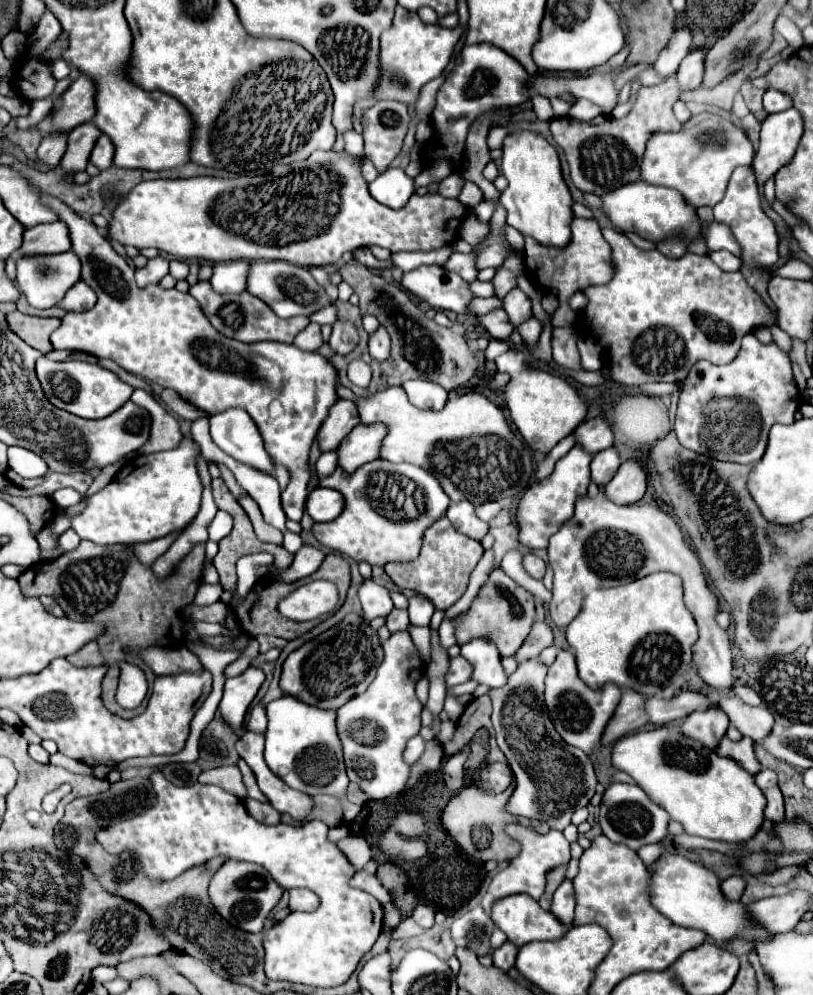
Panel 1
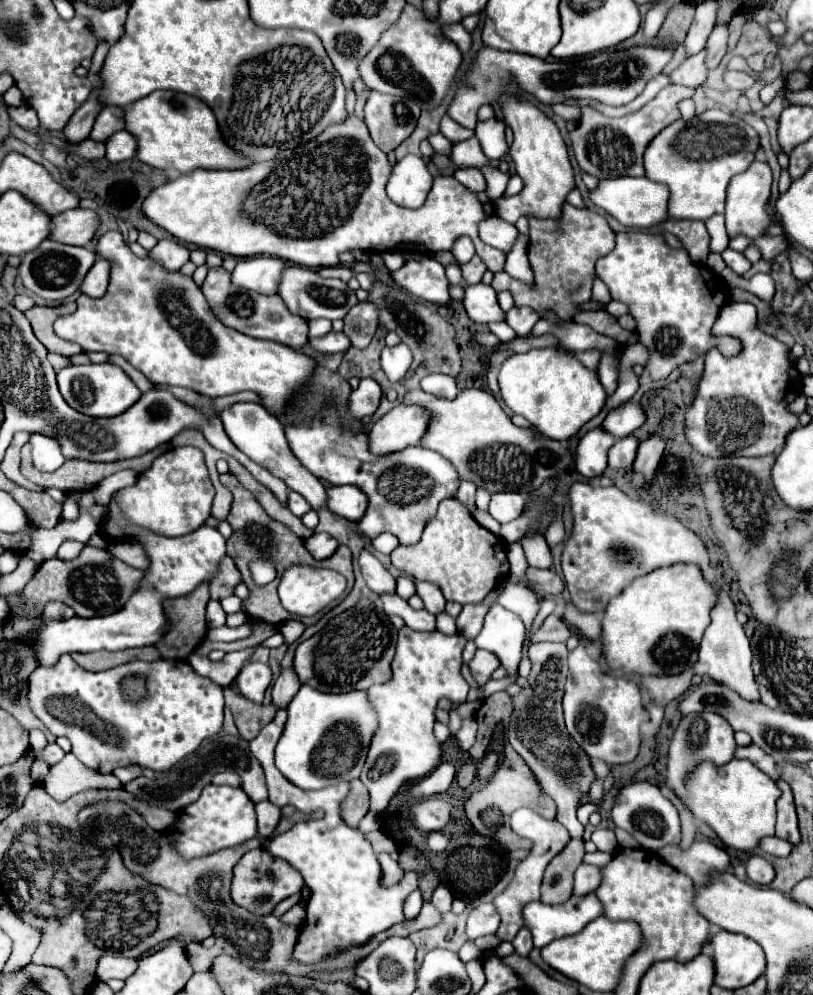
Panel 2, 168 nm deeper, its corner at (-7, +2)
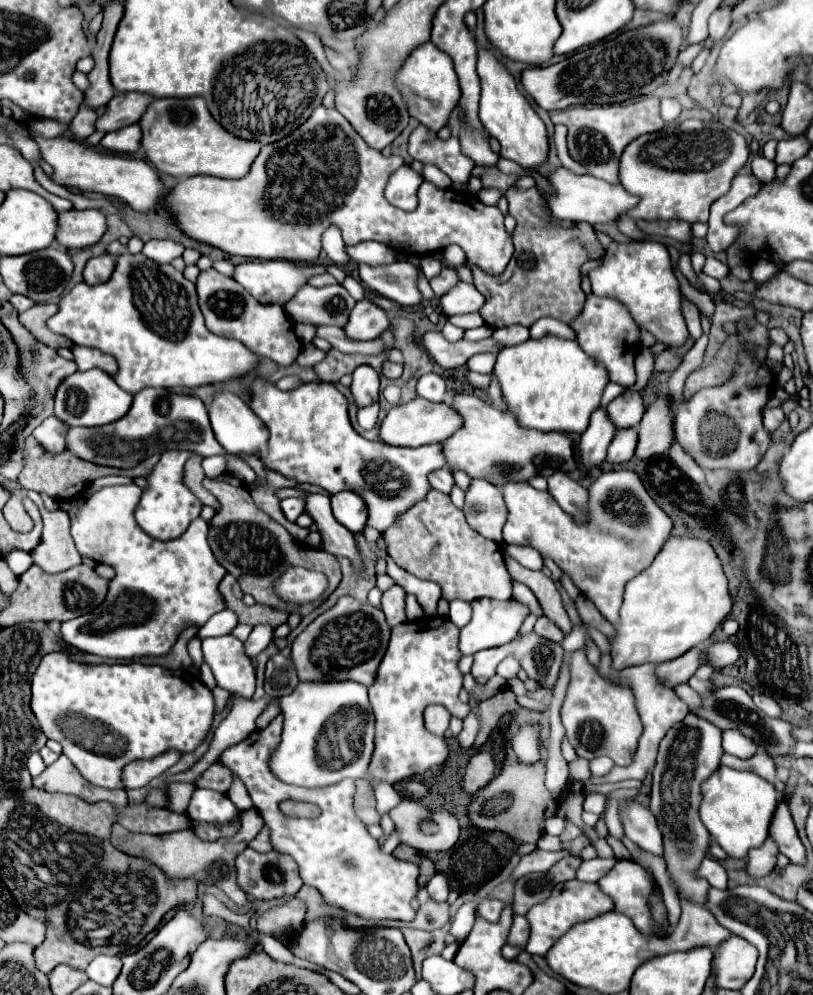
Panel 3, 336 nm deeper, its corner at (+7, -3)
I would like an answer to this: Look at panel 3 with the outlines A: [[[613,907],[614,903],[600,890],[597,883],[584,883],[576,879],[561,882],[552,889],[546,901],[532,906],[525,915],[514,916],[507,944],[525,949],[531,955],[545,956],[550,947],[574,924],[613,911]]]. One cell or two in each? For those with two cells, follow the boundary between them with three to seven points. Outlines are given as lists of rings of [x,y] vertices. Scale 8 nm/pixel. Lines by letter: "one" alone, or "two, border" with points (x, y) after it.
A: two, border (525, 915), (525, 920), (529, 927), (525, 948)

